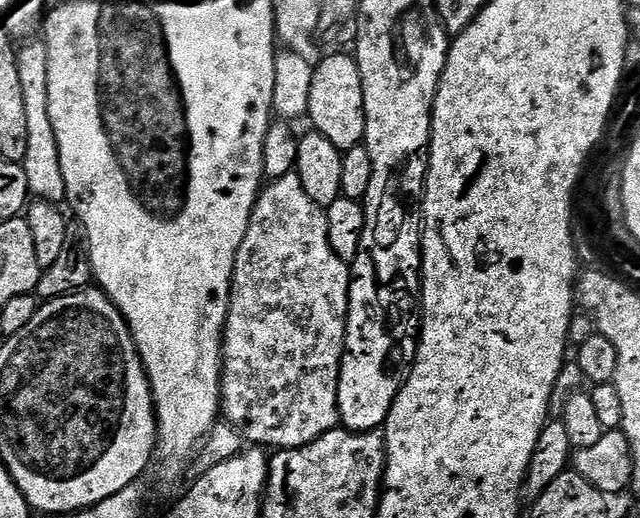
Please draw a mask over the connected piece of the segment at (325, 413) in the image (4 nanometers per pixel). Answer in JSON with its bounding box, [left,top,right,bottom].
[220,172,351,451]

